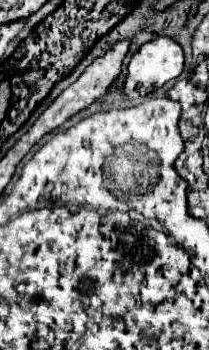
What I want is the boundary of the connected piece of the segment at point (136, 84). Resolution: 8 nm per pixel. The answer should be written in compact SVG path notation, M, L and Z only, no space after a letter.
M159 36L143 44L129 62L125 96L129 100L139 98L155 88L161 88L165 82L175 80L183 72L183 62L183 48L173 38Z

